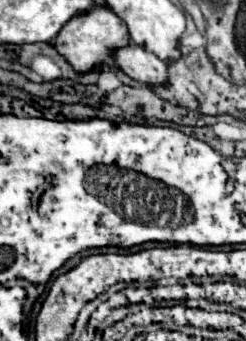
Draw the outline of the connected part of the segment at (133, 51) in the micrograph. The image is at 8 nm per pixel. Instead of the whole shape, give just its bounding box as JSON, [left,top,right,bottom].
[113,44,167,86]

